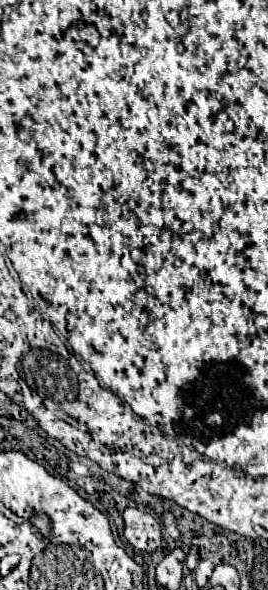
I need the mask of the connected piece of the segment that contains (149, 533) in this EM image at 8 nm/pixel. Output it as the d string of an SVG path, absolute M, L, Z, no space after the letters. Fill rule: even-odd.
M128 507L124 511L124 525L124 537L134 549L152 553L162 545L160 523L154 519L152 513L138 507Z

